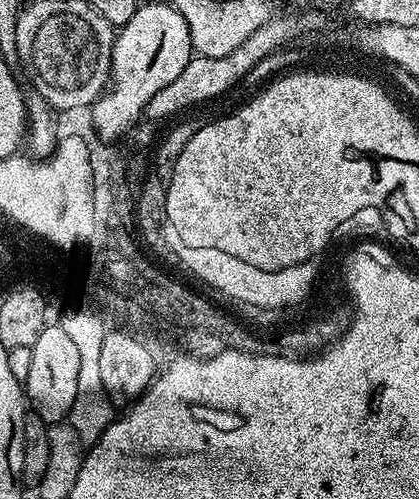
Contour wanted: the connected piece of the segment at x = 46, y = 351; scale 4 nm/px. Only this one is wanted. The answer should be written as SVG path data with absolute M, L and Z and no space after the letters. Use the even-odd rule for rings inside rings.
M60 325L45 326L31 347L31 370L23 390L32 414L47 425L68 420L71 405L75 405L75 392L79 390L79 348Z

